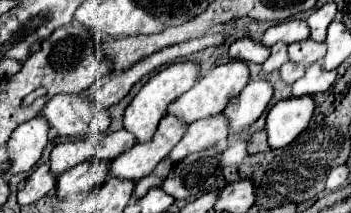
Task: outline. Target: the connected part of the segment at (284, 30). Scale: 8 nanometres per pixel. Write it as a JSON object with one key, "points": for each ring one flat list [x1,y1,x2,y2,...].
{"points":[[293,19,293,21,283,21,283,23,277,23,273,27,269,27,263,35,263,45,271,47,279,41,291,45,295,41,305,41,309,37,309,25,303,21,303,19]]}

